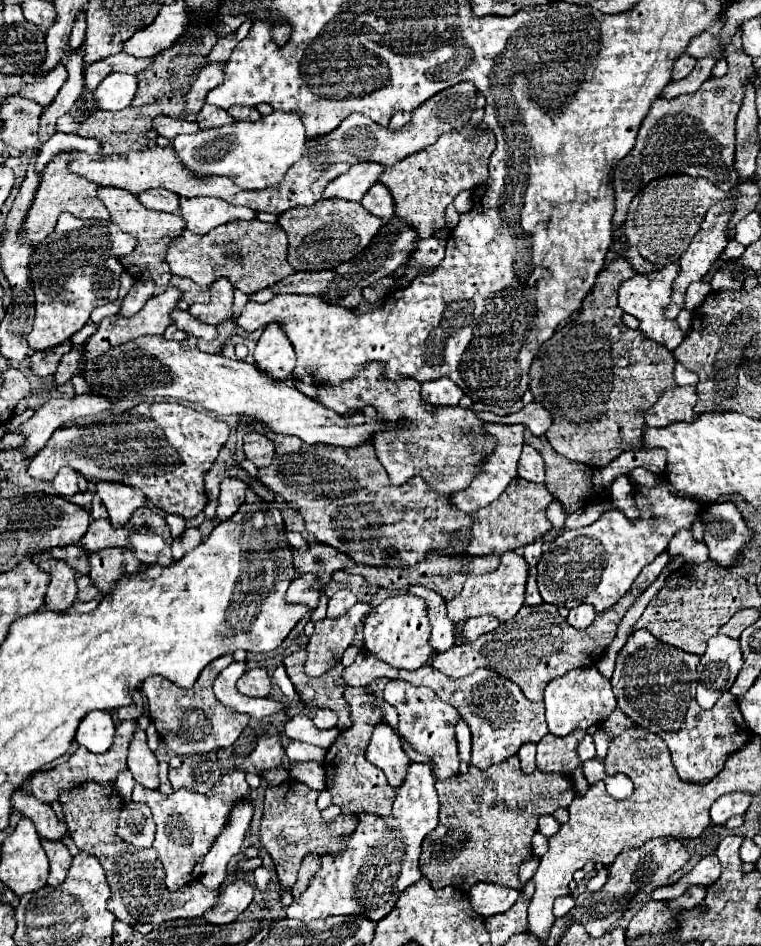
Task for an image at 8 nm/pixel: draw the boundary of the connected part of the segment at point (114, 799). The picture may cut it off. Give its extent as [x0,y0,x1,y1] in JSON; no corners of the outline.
[59,784,219,926]

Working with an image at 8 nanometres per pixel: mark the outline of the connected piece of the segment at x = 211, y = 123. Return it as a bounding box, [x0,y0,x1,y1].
[197,104,235,130]

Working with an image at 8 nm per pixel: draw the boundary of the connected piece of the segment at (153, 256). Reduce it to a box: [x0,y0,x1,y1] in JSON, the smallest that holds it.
[97,188,185,286]

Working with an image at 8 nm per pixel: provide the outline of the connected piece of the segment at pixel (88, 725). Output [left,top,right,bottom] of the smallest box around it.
[75,710,115,752]

